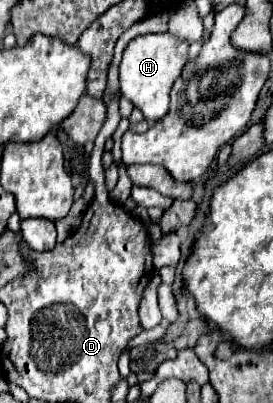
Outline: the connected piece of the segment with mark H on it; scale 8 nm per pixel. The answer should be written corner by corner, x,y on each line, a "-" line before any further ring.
151,33
133,39
123,51
123,61
119,65
119,85
121,97
129,99
137,107
145,121
159,121
169,109
169,93
177,81
183,65
187,63
187,43
175,39
169,33

